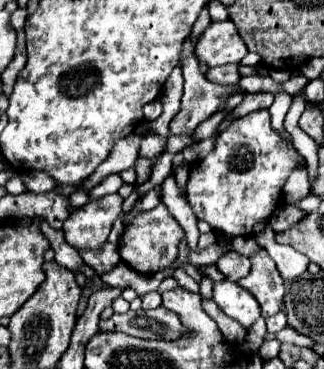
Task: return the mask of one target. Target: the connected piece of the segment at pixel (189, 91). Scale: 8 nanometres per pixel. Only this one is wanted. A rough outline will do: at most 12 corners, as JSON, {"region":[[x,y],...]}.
{"region":[[191,41],[181,51],[185,93],[172,135],[189,135],[233,95],[237,85],[211,83],[195,65]]}

